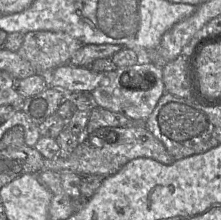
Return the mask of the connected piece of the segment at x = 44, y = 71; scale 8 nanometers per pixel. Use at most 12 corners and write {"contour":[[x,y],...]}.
{"contour":[[31,31],[17,51],[50,86],[82,42],[66,33]]}

